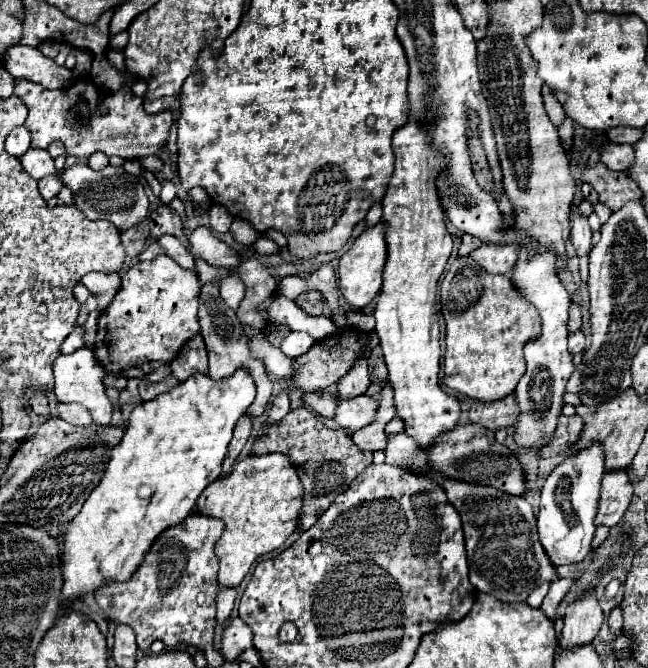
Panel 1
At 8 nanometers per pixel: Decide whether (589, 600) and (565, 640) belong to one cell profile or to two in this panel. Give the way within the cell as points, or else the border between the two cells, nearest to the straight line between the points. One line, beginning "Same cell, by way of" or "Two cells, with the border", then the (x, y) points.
Same cell, by way of (571, 641)

